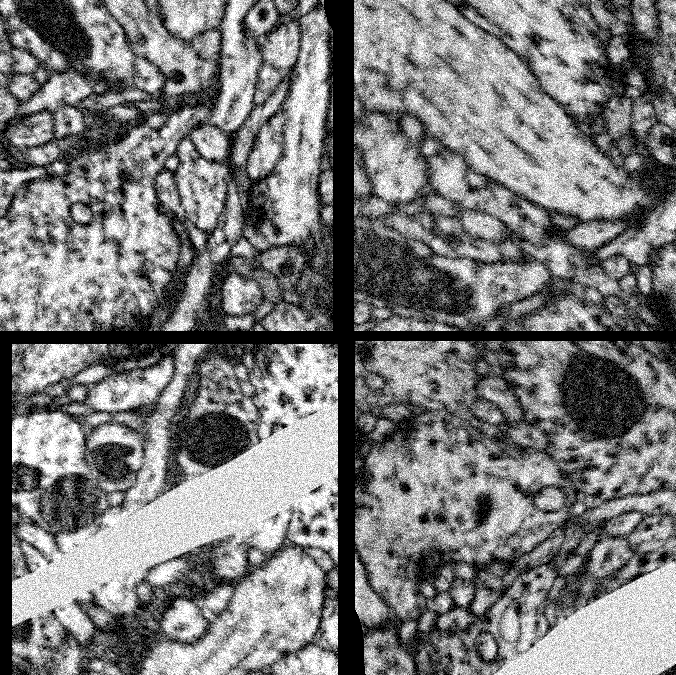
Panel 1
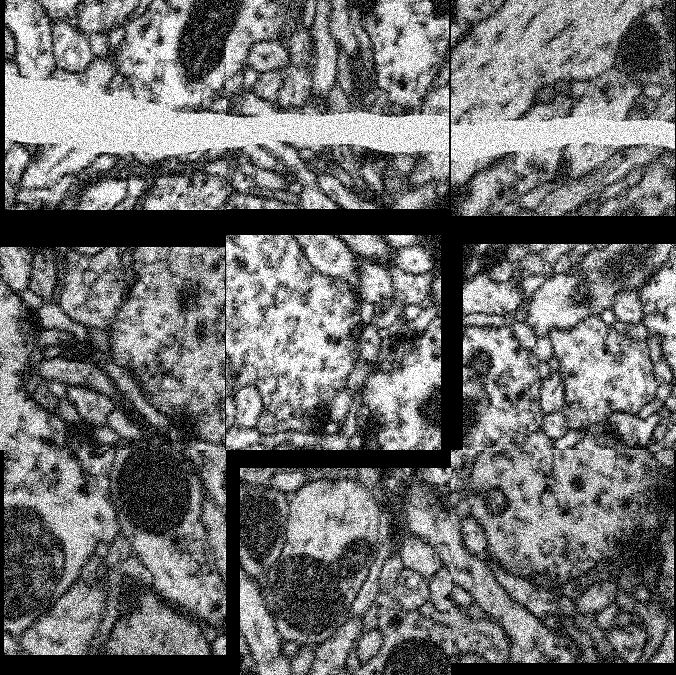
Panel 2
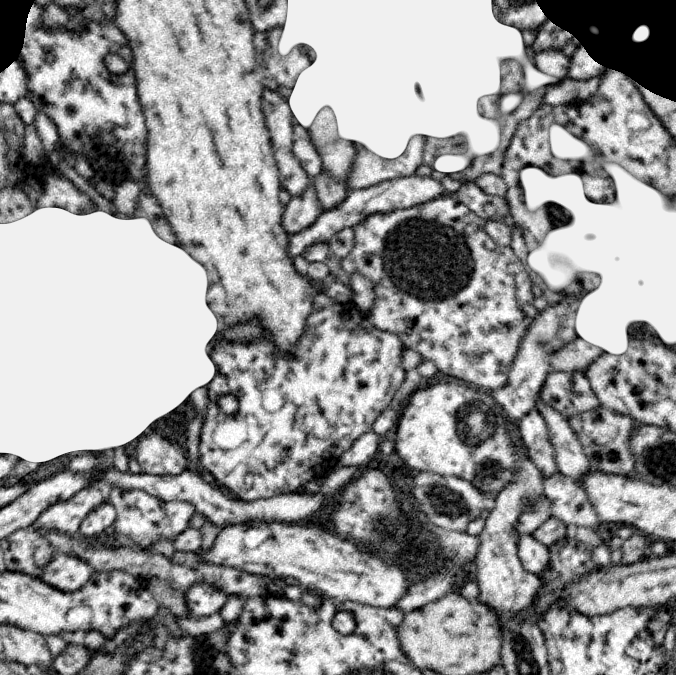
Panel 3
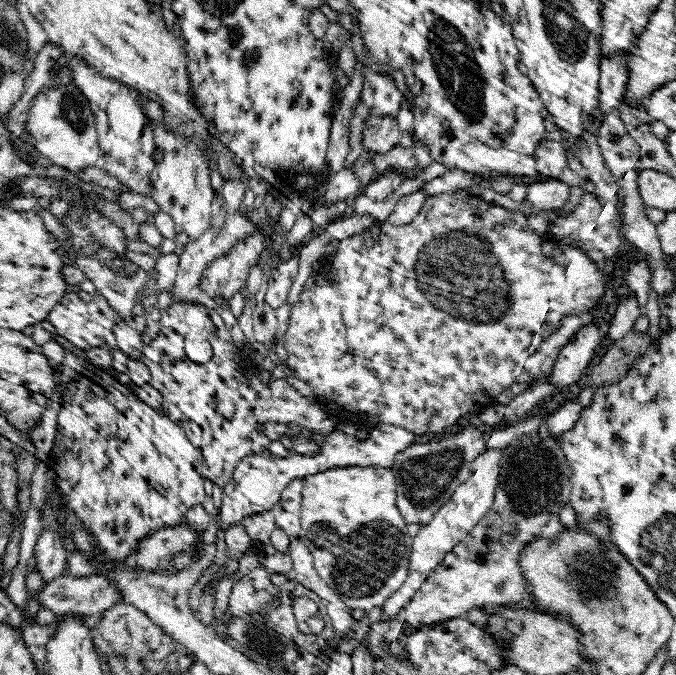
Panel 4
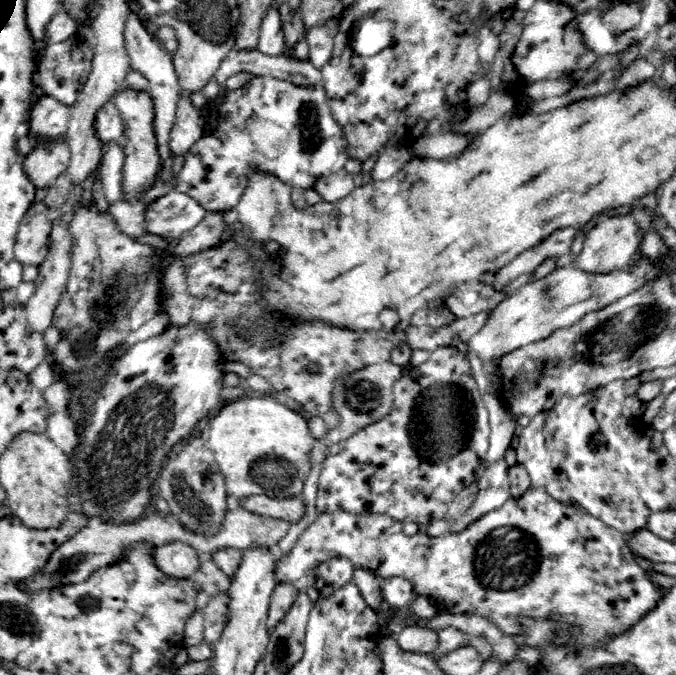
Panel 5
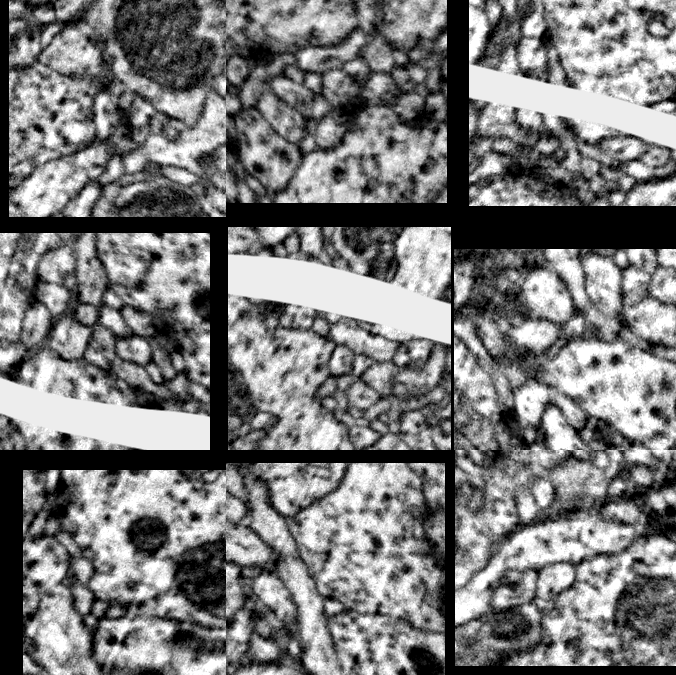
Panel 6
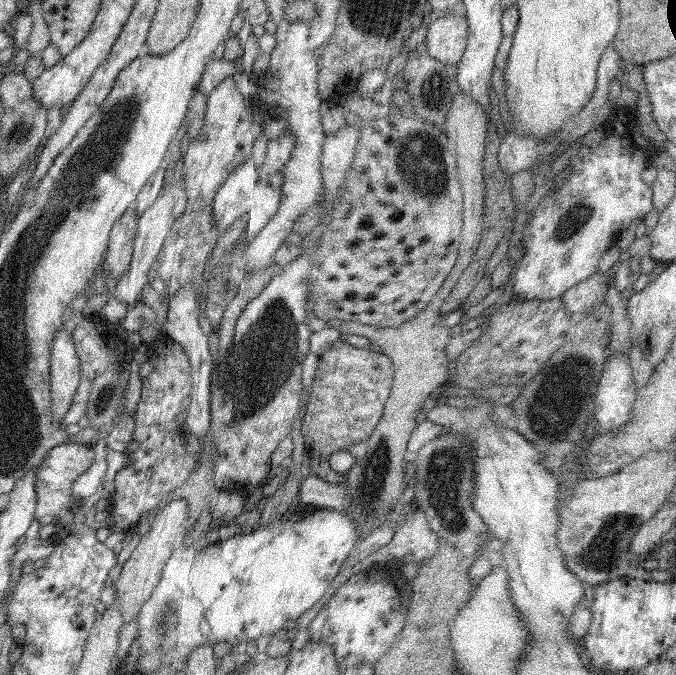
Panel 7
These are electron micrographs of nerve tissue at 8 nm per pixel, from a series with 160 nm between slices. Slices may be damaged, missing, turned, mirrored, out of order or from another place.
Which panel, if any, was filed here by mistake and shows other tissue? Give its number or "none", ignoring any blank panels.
7

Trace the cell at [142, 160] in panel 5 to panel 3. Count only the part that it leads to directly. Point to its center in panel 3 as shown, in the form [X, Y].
[69, 516]

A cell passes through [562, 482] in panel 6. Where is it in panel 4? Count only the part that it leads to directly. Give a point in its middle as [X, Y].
[614, 366]

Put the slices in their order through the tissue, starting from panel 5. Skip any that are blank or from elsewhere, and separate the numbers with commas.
5, 3, 1, 2, 4, 6

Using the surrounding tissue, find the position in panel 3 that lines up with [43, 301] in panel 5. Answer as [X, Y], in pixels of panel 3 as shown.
[246, 606]

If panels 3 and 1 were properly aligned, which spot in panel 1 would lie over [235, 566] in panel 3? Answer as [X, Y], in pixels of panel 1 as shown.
[226, 303]

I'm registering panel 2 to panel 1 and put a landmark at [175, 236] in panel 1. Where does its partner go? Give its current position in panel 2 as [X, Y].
[134, 334]

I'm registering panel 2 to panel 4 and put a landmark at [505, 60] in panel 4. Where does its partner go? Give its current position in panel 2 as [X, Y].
[165, 6]

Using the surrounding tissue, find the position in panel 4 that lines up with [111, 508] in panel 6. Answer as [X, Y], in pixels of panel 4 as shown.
[257, 112]

